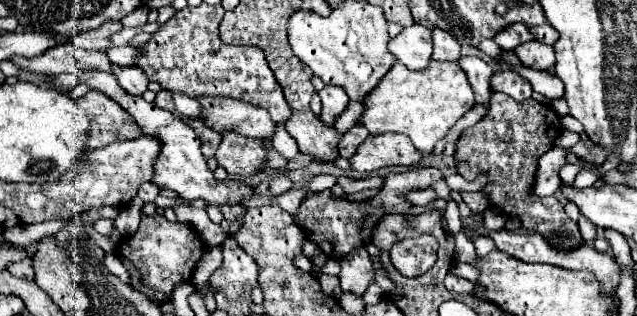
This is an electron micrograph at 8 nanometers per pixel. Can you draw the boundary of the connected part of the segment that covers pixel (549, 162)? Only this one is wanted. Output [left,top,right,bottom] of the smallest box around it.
[535,147,569,195]

